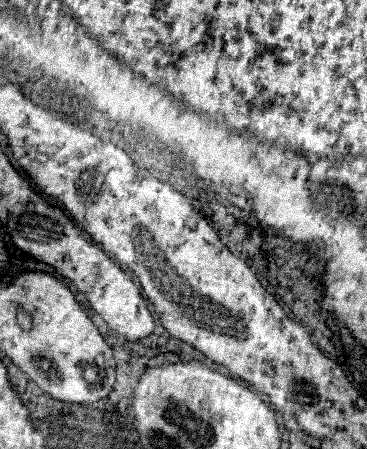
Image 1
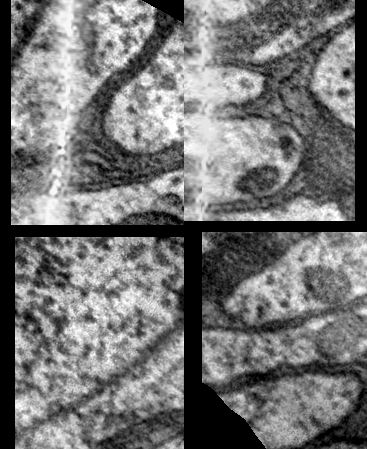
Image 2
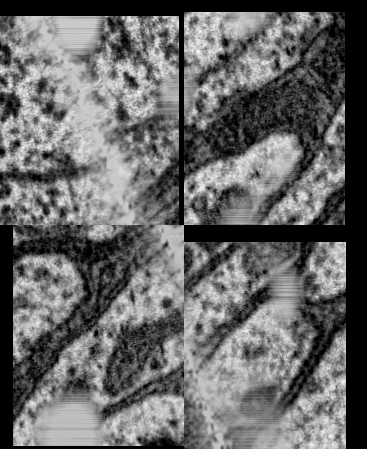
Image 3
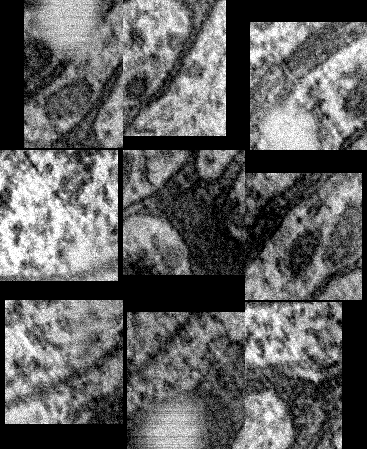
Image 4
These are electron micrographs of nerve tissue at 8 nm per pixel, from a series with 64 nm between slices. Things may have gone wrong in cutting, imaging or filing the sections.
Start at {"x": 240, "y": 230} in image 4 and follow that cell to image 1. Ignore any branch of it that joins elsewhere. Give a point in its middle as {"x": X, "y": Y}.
{"x": 60, "y": 350}

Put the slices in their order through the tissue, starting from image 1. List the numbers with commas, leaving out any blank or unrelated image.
1, 2, 3, 4

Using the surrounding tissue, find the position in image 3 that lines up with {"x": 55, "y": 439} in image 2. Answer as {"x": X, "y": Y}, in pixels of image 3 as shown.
{"x": 212, "y": 94}

